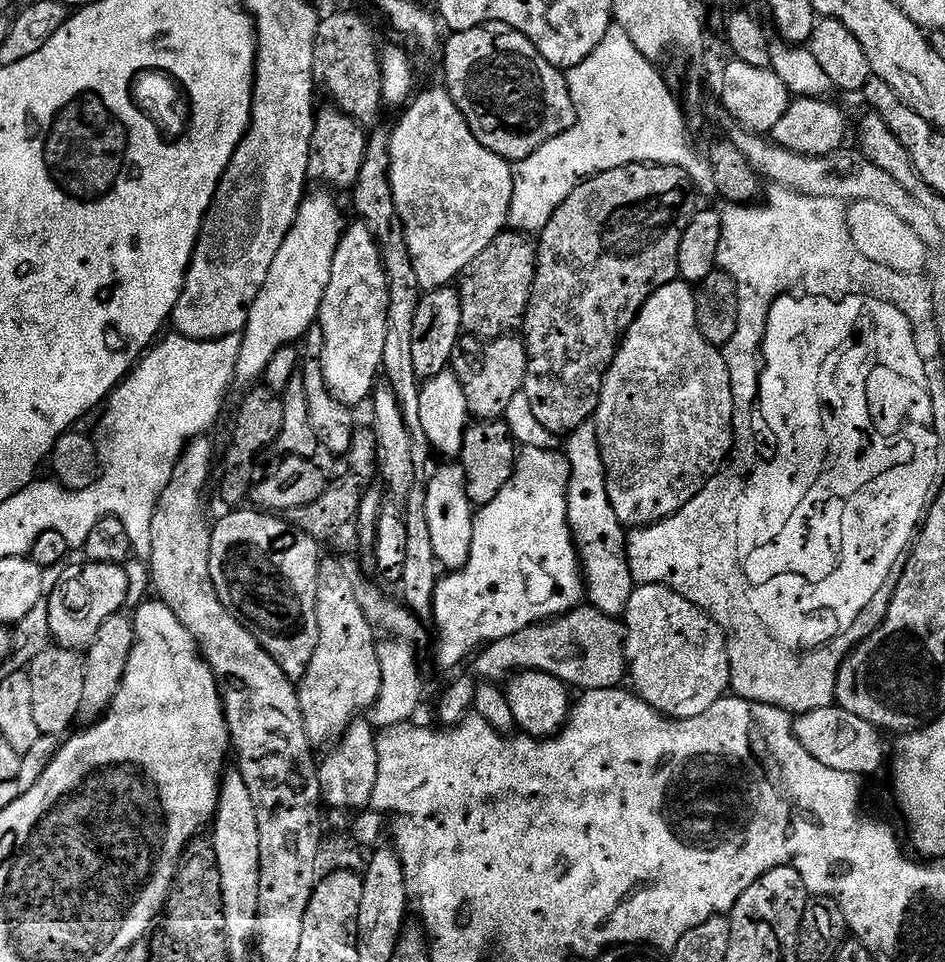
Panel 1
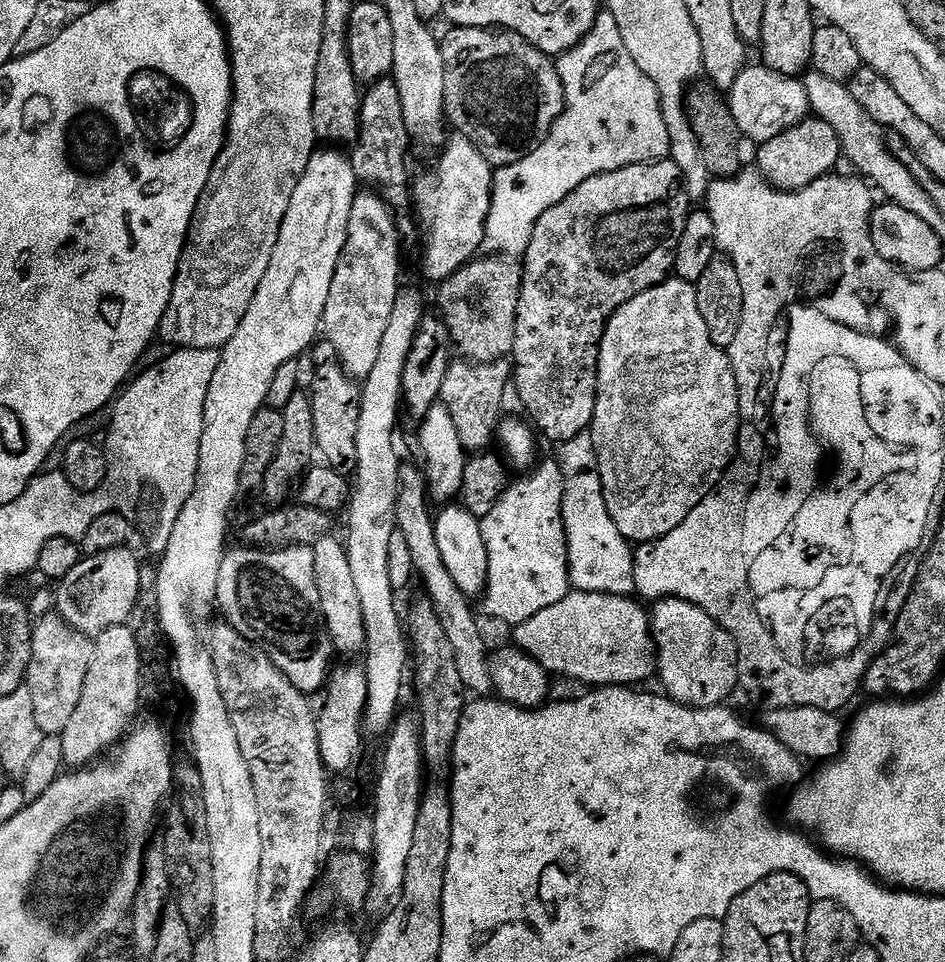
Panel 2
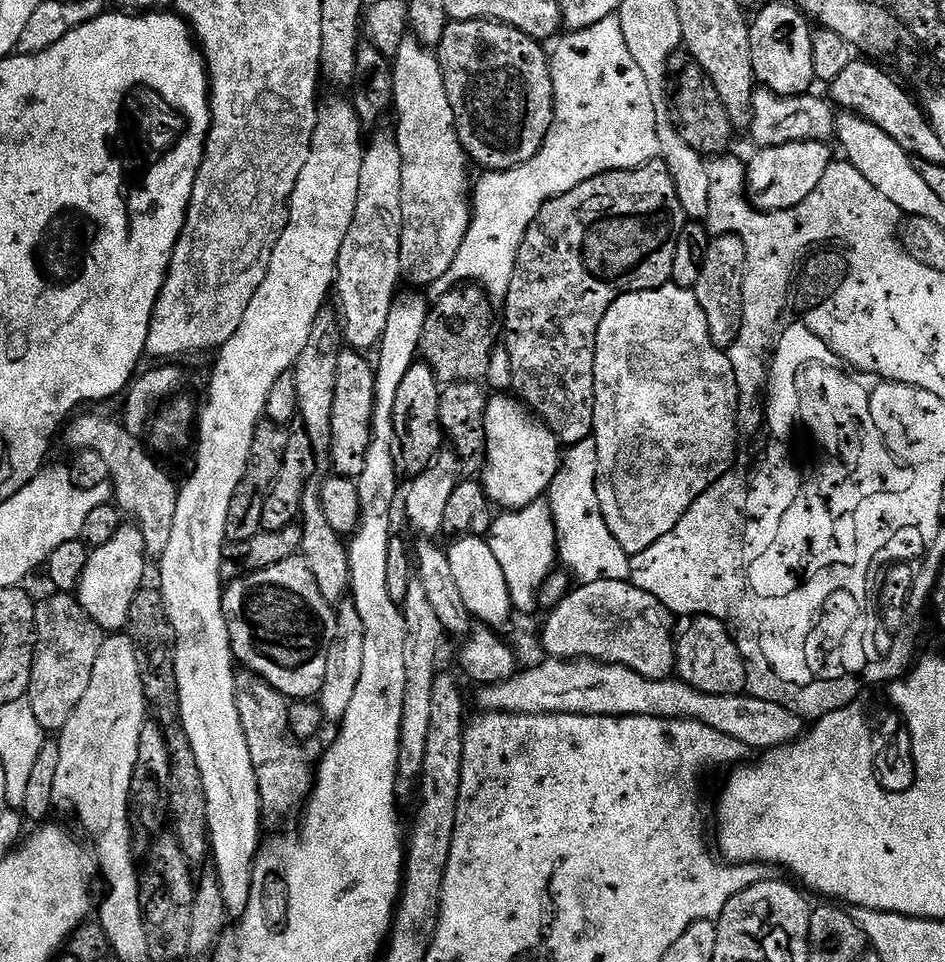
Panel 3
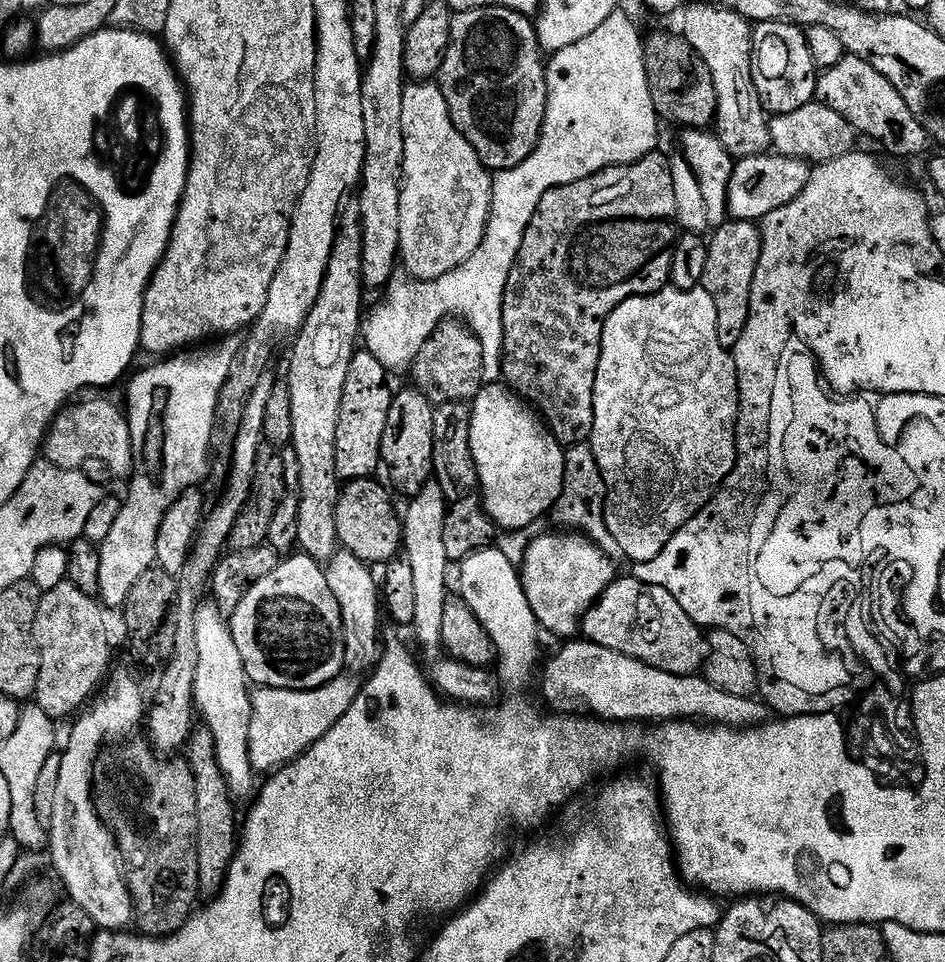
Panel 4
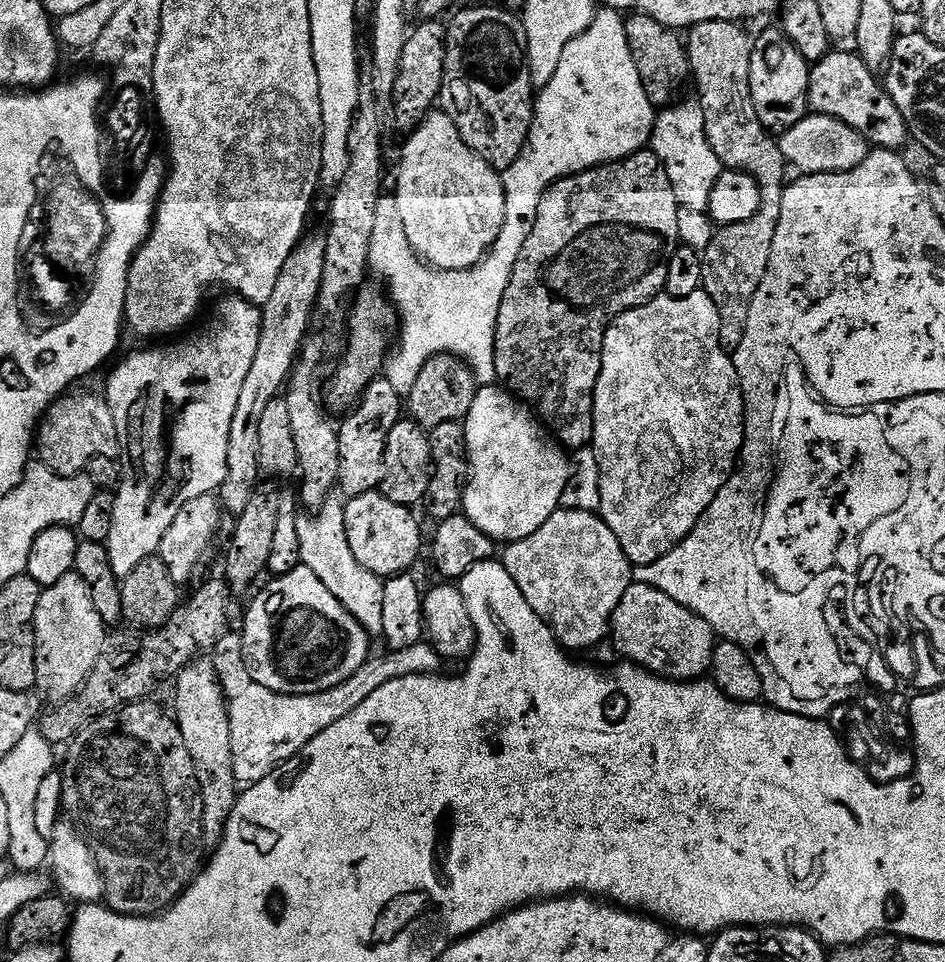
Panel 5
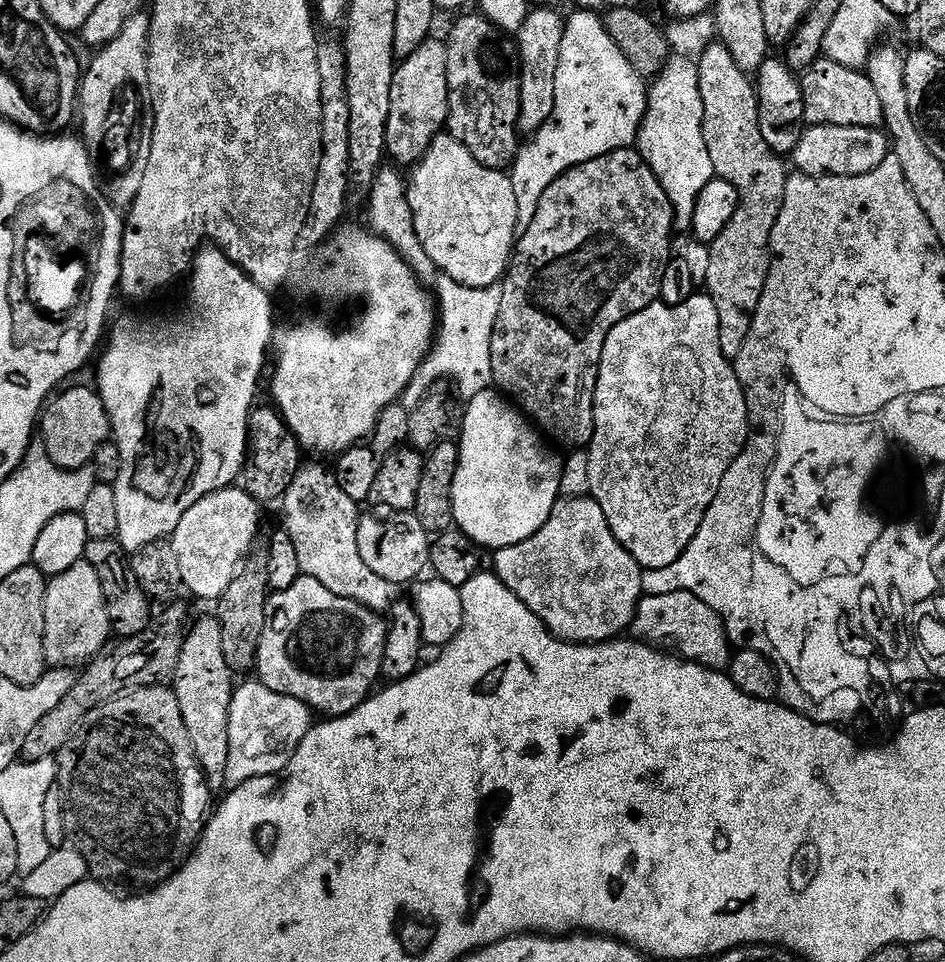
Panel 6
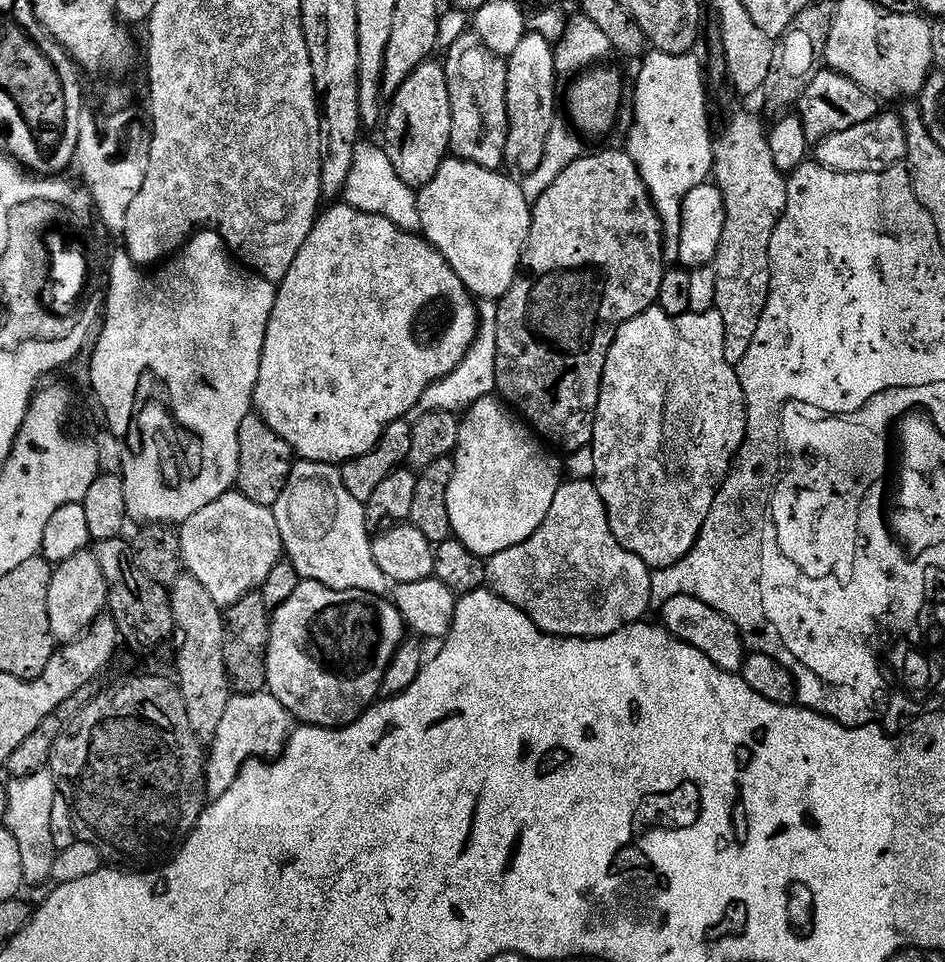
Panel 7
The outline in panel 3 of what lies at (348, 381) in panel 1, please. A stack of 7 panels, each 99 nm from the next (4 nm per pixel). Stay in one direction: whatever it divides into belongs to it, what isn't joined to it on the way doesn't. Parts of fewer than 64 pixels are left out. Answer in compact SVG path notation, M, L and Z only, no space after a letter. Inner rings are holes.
M395 131L376 132L372 136L372 141L366 144L364 149L364 157L362 158L362 174L358 174L358 206L354 210L354 222L350 222L350 230L346 234L346 242L342 242L342 250L338 254L338 262L336 263L336 283L334 285L334 304L340 307L340 316L338 312L338 328L342 333L344 340L349 349L365 350L364 348L375 349L379 345L380 339L383 338L383 331L386 330L386 320L390 315L392 301L398 293L398 289L402 284L400 274L400 243L402 242L402 154L400 147L396 141Z

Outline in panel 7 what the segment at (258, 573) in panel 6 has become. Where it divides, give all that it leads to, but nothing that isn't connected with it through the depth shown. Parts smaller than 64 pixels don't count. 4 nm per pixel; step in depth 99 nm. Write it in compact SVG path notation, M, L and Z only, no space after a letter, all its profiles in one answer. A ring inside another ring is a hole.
M259 591L244 596L227 609L224 617L224 665L233 693L245 696L263 692L268 686L268 643L272 622L270 610Z

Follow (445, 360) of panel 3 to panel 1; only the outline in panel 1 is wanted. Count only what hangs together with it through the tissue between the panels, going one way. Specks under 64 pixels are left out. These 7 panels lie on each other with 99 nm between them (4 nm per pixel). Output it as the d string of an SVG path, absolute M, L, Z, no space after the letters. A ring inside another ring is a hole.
M503 232L474 258L458 278L463 321L474 328L477 339L489 341L509 335L523 325L536 277L535 243L523 233Z

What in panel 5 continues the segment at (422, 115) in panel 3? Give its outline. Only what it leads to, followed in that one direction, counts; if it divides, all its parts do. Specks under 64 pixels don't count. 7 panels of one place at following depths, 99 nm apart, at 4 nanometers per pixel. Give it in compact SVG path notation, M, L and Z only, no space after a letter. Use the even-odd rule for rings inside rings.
M433 110L411 129L408 141L404 144L404 157L400 160L400 173L396 176L396 189L394 195L398 202L398 211L402 213L402 226L406 226L406 238L410 238L410 246L421 260L427 262L431 267L440 269L441 272L463 273L465 270L471 270L476 264L487 256L489 250L494 246L498 234L504 225L506 218L506 194L504 193L504 182L501 173L497 169L491 168L487 162L475 152L458 134L458 126L445 114L443 110Z

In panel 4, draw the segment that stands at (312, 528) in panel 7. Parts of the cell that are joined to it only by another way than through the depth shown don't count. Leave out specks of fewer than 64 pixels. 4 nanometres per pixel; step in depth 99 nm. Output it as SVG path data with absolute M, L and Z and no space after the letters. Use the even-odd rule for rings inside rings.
M340 550L326 564L330 590L338 598L344 627L344 666L349 673L367 673L375 665L382 651L380 640L380 616L382 620L382 594L378 589L378 580L372 577L373 569L358 557Z

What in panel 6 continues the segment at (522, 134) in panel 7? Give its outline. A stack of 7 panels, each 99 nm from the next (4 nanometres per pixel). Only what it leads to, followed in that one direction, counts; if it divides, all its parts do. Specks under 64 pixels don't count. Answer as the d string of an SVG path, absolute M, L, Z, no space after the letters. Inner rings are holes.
M533 7L518 33L520 49L520 127L519 131L531 134L540 129L554 114L554 74L562 54L564 20L552 8Z

